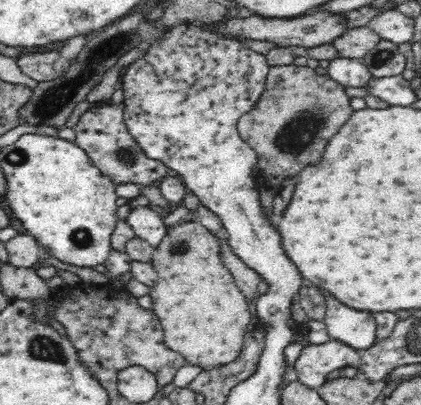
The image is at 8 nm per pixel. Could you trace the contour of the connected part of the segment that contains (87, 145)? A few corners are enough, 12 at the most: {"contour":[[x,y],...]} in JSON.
{"contour":[[94,105],[73,127],[78,146],[116,184],[171,175],[146,158],[123,105]]}

